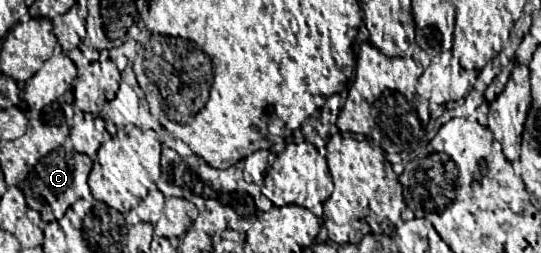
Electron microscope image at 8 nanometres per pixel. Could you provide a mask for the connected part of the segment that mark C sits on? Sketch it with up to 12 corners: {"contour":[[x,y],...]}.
{"contour":[[56,147],[22,185],[44,223],[90,199],[92,161]]}

